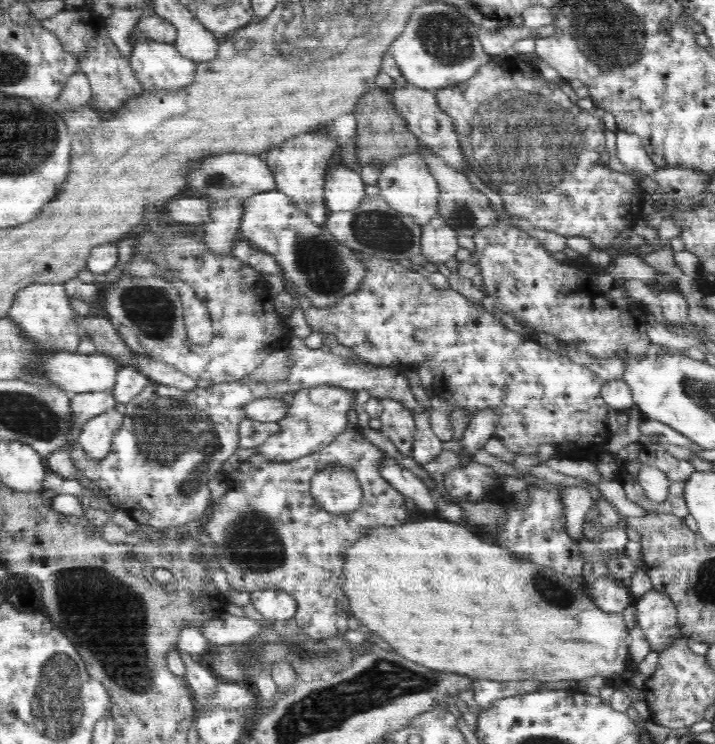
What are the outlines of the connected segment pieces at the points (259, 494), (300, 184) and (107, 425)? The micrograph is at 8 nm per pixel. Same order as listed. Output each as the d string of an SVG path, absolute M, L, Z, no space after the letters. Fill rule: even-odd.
M356 428L356 429L345 431L343 434L340 434L331 444L328 444L328 446L326 447L323 447L322 450L318 450L318 452L314 452L312 454L306 454L306 456L302 456L302 458L296 458L290 462L276 462L273 460L268 460L262 457L262 455L260 454L257 454L256 456L252 456L252 458L248 458L246 462L242 462L242 464L238 466L238 470L234 470L234 472L232 472L230 476L228 476L228 480L226 480L226 484L228 486L228 492L226 492L224 496L220 498L218 502L218 506L216 505L211 506L209 513L205 516L207 519L204 521L204 524L202 525L202 528L204 528L204 530L209 534L211 540L213 541L213 544L215 542L215 546L216 546L215 550L217 552L218 562L217 562L217 567L213 565L213 568L215 569L215 568L222 567L222 569L227 574L229 586L234 589L238 589L239 591L251 593L251 592L258 591L258 590L261 591L261 590L268 590L272 588L272 589L280 590L282 592L291 594L296 599L296 602L297 602L297 611L295 612L295 615L293 616L293 618L295 618L297 625L300 626L300 628L302 628L302 630L306 632L311 638L322 639L322 638L334 637L336 635L342 635L344 632L346 632L349 629L347 622L348 622L348 619L353 616L350 610L350 601L348 601L348 597L344 595L344 589L342 589L342 568L344 564L346 564L346 552L348 552L348 548L350 548L350 546L354 546L354 544L358 542L358 538L362 538L362 534L366 534L366 530L370 530L370 528L374 528L374 526L400 526L400 524L404 522L408 522L408 509L405 506L405 500L404 500L406 496L402 494L401 492L398 492L393 486L390 486L390 483L386 482L385 479L380 476L379 466L381 465L381 462L383 461L384 457L386 457L386 454L384 454L380 449L378 449L378 447L372 445L371 443L368 443L368 441L366 441L366 439L362 437L361 432L359 432L359 428ZM328 465L346 466L346 468L353 470L354 474L356 474L356 478L358 482L360 483L360 486L362 487L363 500L362 500L361 506L355 512L347 513L346 515L330 515L329 513L326 513L326 511L324 511L322 508L316 507L316 503L314 503L314 499L312 499L312 496L311 496L310 480L312 480L312 476L315 472L317 472L318 470L322 470L324 467Z
M326 122L323 126L318 126L316 130L298 134L282 142L279 146L270 148L267 151L267 164L274 174L275 188L287 194L295 205L305 212L314 224L323 226L328 218L330 210L325 203L323 193L326 167L332 154L339 150L336 141L332 141L320 135L324 126L329 126L331 122Z
M116 408L90 418L79 437L80 447L90 460L102 460L112 449L113 437L124 425L125 415Z

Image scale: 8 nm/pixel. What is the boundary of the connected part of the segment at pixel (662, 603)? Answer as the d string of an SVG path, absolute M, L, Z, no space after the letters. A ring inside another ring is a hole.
M649 590L634 602L636 624L642 629L652 651L666 650L672 642L684 637L677 623L677 608L663 592Z

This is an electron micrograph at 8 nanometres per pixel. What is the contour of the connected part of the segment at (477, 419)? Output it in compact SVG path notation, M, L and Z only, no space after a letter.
M490 408L472 416L460 441L462 443L462 450L459 453L460 466L466 467L473 464L472 456L485 446L486 441L494 437L497 420L498 415Z

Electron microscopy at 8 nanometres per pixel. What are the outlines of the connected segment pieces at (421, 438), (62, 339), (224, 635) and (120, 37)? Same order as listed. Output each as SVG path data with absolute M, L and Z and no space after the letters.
M412 411L412 415L414 415L414 425L416 425L412 458L418 464L423 465L428 461L434 460L443 451L442 441L434 435L430 427L428 413L419 414L418 412Z
M63 283L30 284L30 286L24 286L18 290L7 317L17 324L27 340L37 344L39 350L75 352L81 340L75 321L75 316L78 314L70 307L69 299Z
M224 612L220 618L201 622L198 627L202 629L207 641L218 647L250 641L250 638L258 636L263 624L256 619Z
M140 8L113 9L112 14L105 19L106 30L110 40L118 47L124 57L132 52L131 36L141 16Z

